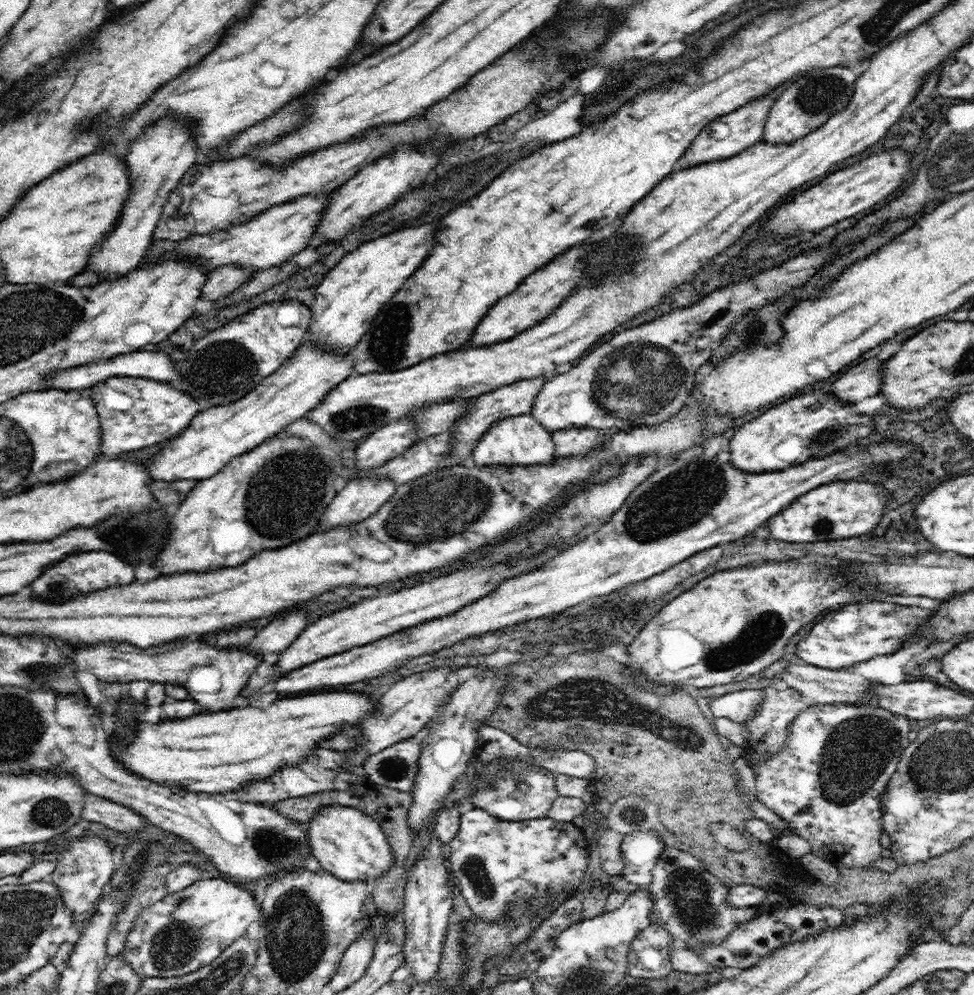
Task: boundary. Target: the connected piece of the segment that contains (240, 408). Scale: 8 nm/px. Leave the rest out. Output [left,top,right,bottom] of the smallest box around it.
[148,338,353,480]

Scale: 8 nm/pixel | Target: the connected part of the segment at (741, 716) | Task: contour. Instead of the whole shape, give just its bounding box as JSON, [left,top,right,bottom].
[710,690,763,723]

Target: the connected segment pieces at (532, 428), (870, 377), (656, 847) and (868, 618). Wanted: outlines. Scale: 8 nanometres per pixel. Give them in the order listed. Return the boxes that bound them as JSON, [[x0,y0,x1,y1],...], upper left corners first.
[[472,413,554,466],[831,360,884,404],[621,831,665,887],[796,602,928,670]]

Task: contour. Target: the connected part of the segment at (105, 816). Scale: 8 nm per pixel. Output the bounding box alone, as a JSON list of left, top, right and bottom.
[82,794,149,832]

